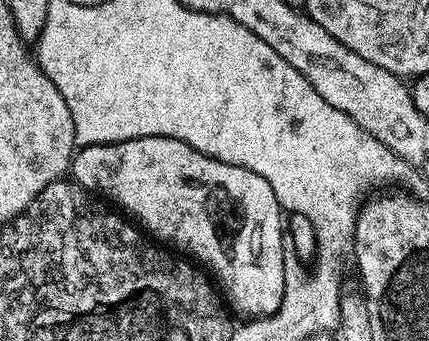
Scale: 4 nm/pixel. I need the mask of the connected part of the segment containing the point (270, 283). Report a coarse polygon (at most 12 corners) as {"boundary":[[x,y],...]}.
{"boundary":[[176,138],[79,147],[69,175],[197,261],[242,318],[286,285],[284,212]]}

